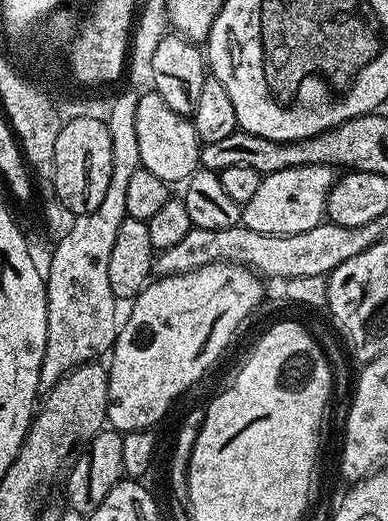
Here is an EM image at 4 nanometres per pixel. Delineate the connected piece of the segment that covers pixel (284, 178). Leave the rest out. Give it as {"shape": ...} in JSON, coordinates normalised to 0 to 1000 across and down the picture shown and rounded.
{"shape":[[[835,317],[722,324],[722,332],[675,338],[670,363],[660,363],[660,372],[624,392],[621,434],[649,440],[649,447],[691,447],[693,451],[760,451],[784,447],[784,440],[804,440],[817,428],[840,420],[840,388],[845,370],[861,359],[863,342],[863,322]]]}

